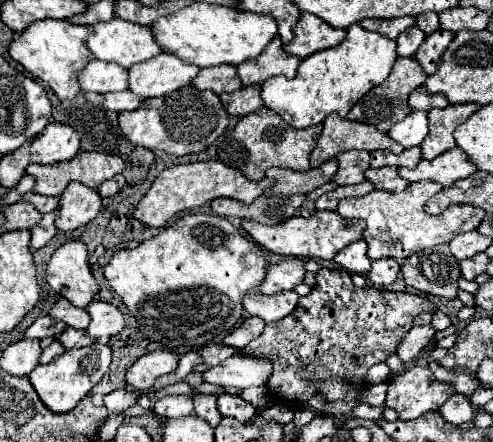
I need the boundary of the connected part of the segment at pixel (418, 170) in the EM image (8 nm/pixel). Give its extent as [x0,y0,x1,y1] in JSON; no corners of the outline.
[399,147,477,189]

